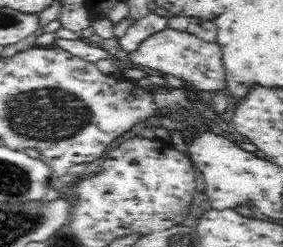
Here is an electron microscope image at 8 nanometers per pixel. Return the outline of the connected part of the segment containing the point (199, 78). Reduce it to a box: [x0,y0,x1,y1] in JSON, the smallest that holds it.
[121,27,226,92]

